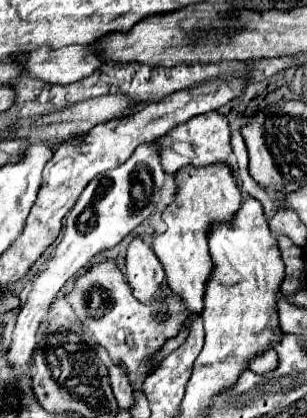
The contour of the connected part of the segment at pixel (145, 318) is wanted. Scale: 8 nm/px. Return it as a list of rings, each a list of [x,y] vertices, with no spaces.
[[[105,260],[103,264],[93,266],[83,278],[79,278],[65,296],[71,308],[75,310],[75,316],[95,336],[95,340],[109,352],[109,358],[127,374],[129,384],[135,390],[141,390],[145,376],[153,372],[153,368],[147,362],[167,340],[177,336],[177,332],[181,330],[181,322],[187,316],[181,300],[173,296],[167,286],[163,288],[163,294],[165,294],[165,306],[169,310],[169,318],[165,322],[157,320],[157,316],[151,314],[149,306],[135,300],[117,264]]]

